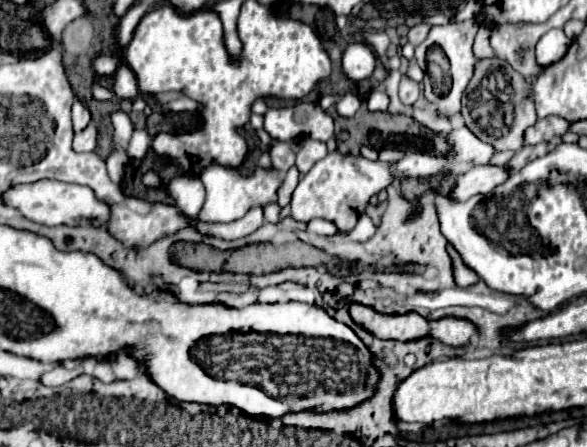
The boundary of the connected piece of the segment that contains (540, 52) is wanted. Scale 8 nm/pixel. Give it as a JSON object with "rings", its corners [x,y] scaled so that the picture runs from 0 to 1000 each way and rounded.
{"rings":[[[959,65],[932,69],[922,83],[922,92],[915,96],[915,141],[932,150],[932,145],[959,132],[969,110],[969,96],[973,96],[973,87],[966,87]]]}

